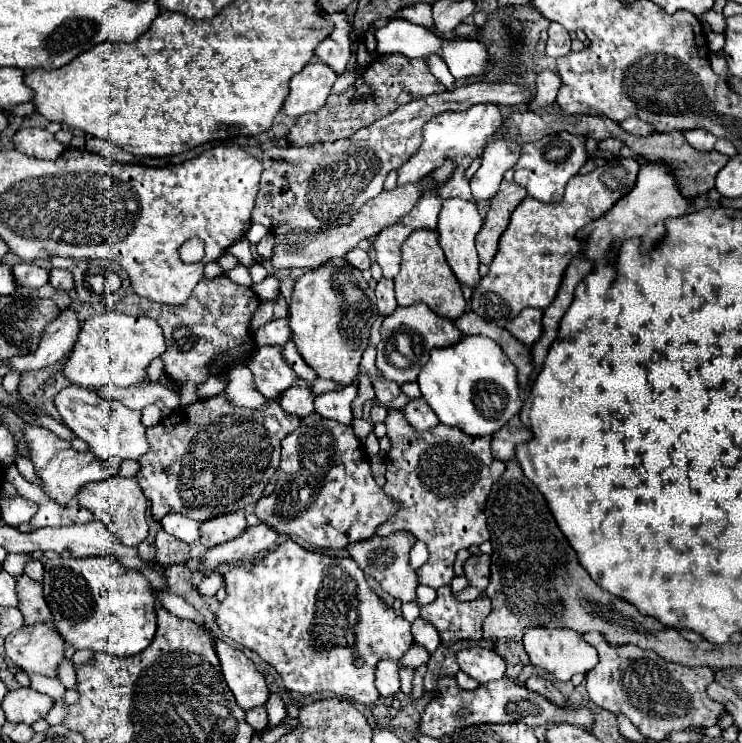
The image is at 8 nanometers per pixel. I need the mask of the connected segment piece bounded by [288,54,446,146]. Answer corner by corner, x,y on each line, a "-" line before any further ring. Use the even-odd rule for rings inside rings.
386,54
386,56
376,56
368,68
362,74
362,80
368,88
372,88
372,94
358,96
356,86
348,86
342,94
332,94
328,98
328,104
320,108
320,112
308,112
296,120
296,124
288,132
288,142
290,146
300,146
302,144
314,144
314,142
334,142
340,138
348,138
360,128
370,126
376,122
380,116
386,116
388,112
396,110
400,104
412,102
420,96
430,96
430,94
440,94
446,88
430,74
426,60
420,58
406,58
400,54

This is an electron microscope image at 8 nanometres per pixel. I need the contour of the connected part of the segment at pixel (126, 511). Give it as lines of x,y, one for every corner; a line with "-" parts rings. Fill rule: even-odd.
110,476
108,480
90,482
76,494
78,504
88,508
96,520
100,520
122,544
136,546
148,536
148,522
146,522
146,508
148,500
142,494
142,488
136,484
134,478

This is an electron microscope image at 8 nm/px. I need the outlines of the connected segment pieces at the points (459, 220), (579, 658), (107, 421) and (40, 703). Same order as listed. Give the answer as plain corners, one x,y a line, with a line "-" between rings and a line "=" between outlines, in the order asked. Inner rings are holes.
448,200
442,206
440,212
440,220
438,220
438,234
440,234
440,246
446,254
446,260
452,268
452,272
456,274
458,282
470,288
476,288
480,282
480,274
478,274
478,254
474,248
474,238
478,234
478,230
482,228
482,216
478,212
478,208
472,202
464,202
464,200
=
528,628
528,632
524,632
524,650
534,666
544,668
560,682
568,682
574,674
586,674
598,662
598,652
568,628
=
70,384
56,394
54,406
56,406
62,422
78,438
82,438
88,444
90,452
100,460
110,460
110,458
138,460
142,454
148,452
146,428
140,422
138,410
130,410
112,400
102,400
94,390
80,388
76,384
=
18,688
10,690
4,696
2,710
10,722
22,722
32,726
36,720
48,714
52,704
54,704
52,698
46,694
40,694
32,688

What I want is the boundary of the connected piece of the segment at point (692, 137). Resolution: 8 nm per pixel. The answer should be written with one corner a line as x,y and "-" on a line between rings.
688,130
688,132
684,132
684,138
696,150
704,150
704,152
712,152
714,150
716,136
712,136
710,132
704,132
704,130

